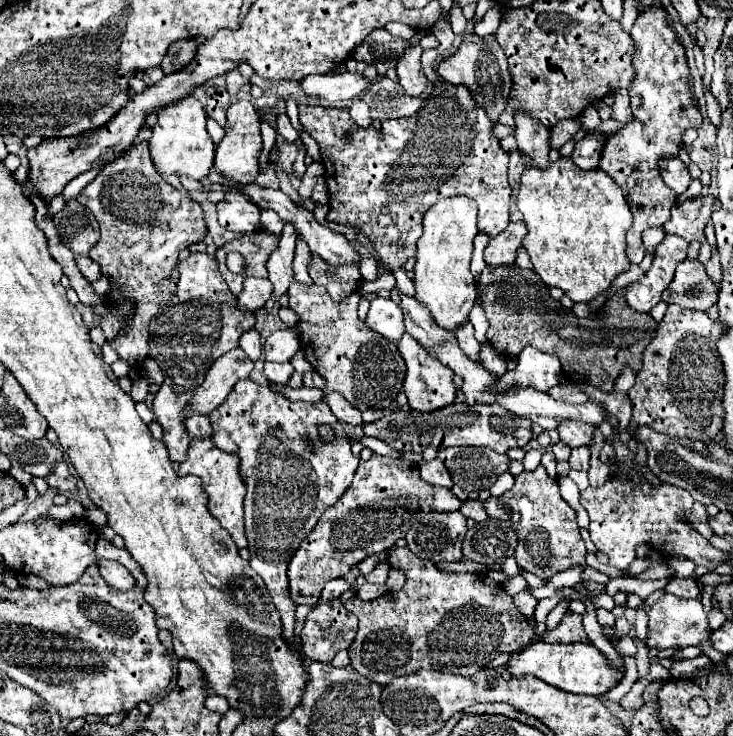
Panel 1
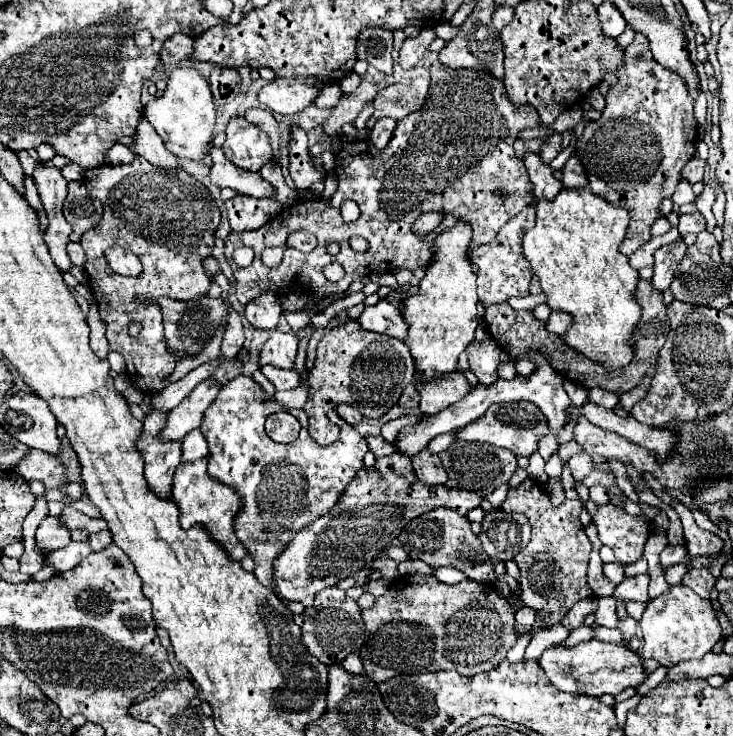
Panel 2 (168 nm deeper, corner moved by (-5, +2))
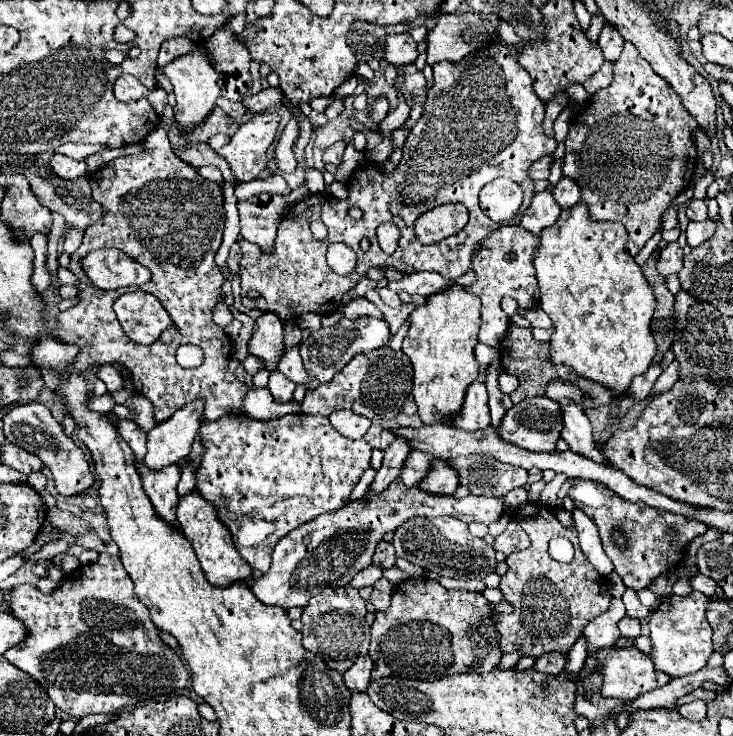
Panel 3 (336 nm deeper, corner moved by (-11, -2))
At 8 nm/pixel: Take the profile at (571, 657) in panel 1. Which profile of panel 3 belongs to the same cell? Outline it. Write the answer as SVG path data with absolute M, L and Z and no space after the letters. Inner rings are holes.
M607 646L607 648L601 648L601 650L589 654L585 660L585 666L581 668L581 672L575 678L585 680L591 672L597 672L603 678L603 688L601 688L603 696L619 698L619 700L635 700L643 692L649 692L649 690L659 688L669 682L667 674L661 674L659 670L655 670L655 666L651 664L651 656L639 652L635 646L629 646L629 648Z

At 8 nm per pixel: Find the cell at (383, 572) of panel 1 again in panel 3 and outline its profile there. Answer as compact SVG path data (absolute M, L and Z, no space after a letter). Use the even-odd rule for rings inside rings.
M373 590L369 600L371 600L371 604L375 606L375 610L387 610L387 608L389 608L389 600L391 600L391 596L385 594L385 592L381 592L381 590Z

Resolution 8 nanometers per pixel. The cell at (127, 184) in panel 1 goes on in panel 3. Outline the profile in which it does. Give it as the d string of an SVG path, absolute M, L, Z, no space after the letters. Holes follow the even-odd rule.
M157 126L145 138L145 146L153 148L139 156L115 158L89 174L93 196L103 204L105 216L99 224L91 224L91 228L87 228L79 252L71 256L69 270L81 280L81 300L77 306L57 316L59 322L51 334L63 342L79 344L81 356L75 360L75 368L111 362L119 362L129 368L135 390L153 402L157 422L167 420L195 398L205 400L205 420L215 420L229 412L243 412L241 402L247 386L235 376L235 372L229 372L231 338L213 322L213 308L221 300L223 284L223 274L213 262L225 228L221 186L203 178L197 168L175 156L163 126ZM109 246L123 250L151 270L151 282L139 289L157 296L177 326L177 330L165 330L151 346L131 342L113 310L113 302L119 296L136 291L138 287L101 290L91 284L81 268L81 260L89 252ZM181 344L199 346L205 352L203 364L193 370L181 368L175 360L175 352Z

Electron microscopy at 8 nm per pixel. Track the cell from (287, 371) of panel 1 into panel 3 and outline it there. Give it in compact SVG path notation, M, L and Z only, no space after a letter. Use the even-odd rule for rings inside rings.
M273 370L271 376L269 376L269 386L267 388L271 390L271 394L275 396L277 402L289 402L293 398L295 384L291 380L287 380L283 374Z

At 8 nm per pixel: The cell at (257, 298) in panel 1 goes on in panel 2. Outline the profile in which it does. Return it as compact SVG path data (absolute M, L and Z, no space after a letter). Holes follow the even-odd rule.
M265 292L245 306L245 318L259 330L273 330L283 308L273 292Z

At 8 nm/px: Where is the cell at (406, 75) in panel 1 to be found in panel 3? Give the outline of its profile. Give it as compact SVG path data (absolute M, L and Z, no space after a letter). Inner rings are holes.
M391 34L387 38L387 50L385 50L385 60L393 66L405 66L413 64L419 56L417 42L409 34Z

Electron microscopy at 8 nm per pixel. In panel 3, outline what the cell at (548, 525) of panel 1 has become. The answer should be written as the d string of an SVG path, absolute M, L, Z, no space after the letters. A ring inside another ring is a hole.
M523 502L517 506L517 510L513 512L513 520L527 532L527 536L531 538L531 548L527 548L525 552L513 552L507 556L507 574L501 578L501 592L505 596L505 600L509 604L513 604L513 612L511 614L499 614L495 618L495 626L499 630L499 646L503 652L513 652L513 650L521 650L529 656L543 656L547 652L553 650L561 650L561 652L569 652L569 648L577 642L577 638L583 634L583 628L599 614L603 614L609 608L611 602L611 594L607 590L607 584L603 580L603 576L591 566L591 562L585 558L585 554L581 552L579 544L577 544L577 528L575 526L563 526L557 516L553 514L551 508L537 504L537 502ZM563 534L567 536L573 546L575 546L575 558L571 564L559 564L555 562L549 552L549 540L551 536Z

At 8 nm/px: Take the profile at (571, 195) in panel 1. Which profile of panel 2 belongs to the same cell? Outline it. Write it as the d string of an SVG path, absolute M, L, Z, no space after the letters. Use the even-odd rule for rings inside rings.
M583 186L575 190L561 190L553 202L537 202L537 224L523 236L523 254L531 264L531 272L541 282L541 290L547 296L545 304L551 308L551 312L565 312L573 318L573 324L565 334L561 334L563 344L607 370L617 370L631 362L635 350L633 328L641 318L641 306L633 296L639 274L629 266L629 258L619 252L627 226L627 210L607 204L603 198L595 196L589 186Z

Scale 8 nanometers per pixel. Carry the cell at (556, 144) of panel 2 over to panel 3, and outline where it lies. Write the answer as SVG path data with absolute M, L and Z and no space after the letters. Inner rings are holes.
M543 156L535 164L531 164L531 168L529 168L531 178L533 180L545 180L545 178L549 178L549 170L551 170L553 160L555 160L553 156Z

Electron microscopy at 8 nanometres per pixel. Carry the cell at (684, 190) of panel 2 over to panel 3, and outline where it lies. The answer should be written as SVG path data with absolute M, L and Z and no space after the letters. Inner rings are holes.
M691 198L689 206L687 206L687 218L689 220L707 220L707 202L705 200L697 200L697 198Z

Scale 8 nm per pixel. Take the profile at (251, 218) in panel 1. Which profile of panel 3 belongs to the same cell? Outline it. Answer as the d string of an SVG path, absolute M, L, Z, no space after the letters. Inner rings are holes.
M307 186L293 190L289 196L273 196L273 194L257 194L245 202L239 202L241 216L241 236L247 242L261 246L263 252L271 252L277 226L283 220L287 208L299 202L307 194Z

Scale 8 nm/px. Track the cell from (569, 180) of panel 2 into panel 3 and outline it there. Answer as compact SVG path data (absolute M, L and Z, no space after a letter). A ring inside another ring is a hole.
M563 176L553 190L553 196L561 208L571 208L581 200L581 188L573 178Z

